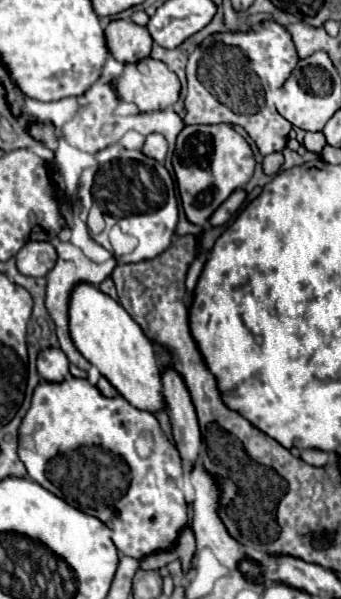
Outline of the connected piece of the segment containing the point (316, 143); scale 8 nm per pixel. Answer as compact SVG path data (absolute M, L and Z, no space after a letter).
M305 133L305 141L303 141L305 149L315 153L315 155L321 155L323 147L325 147L325 137L323 133Z

